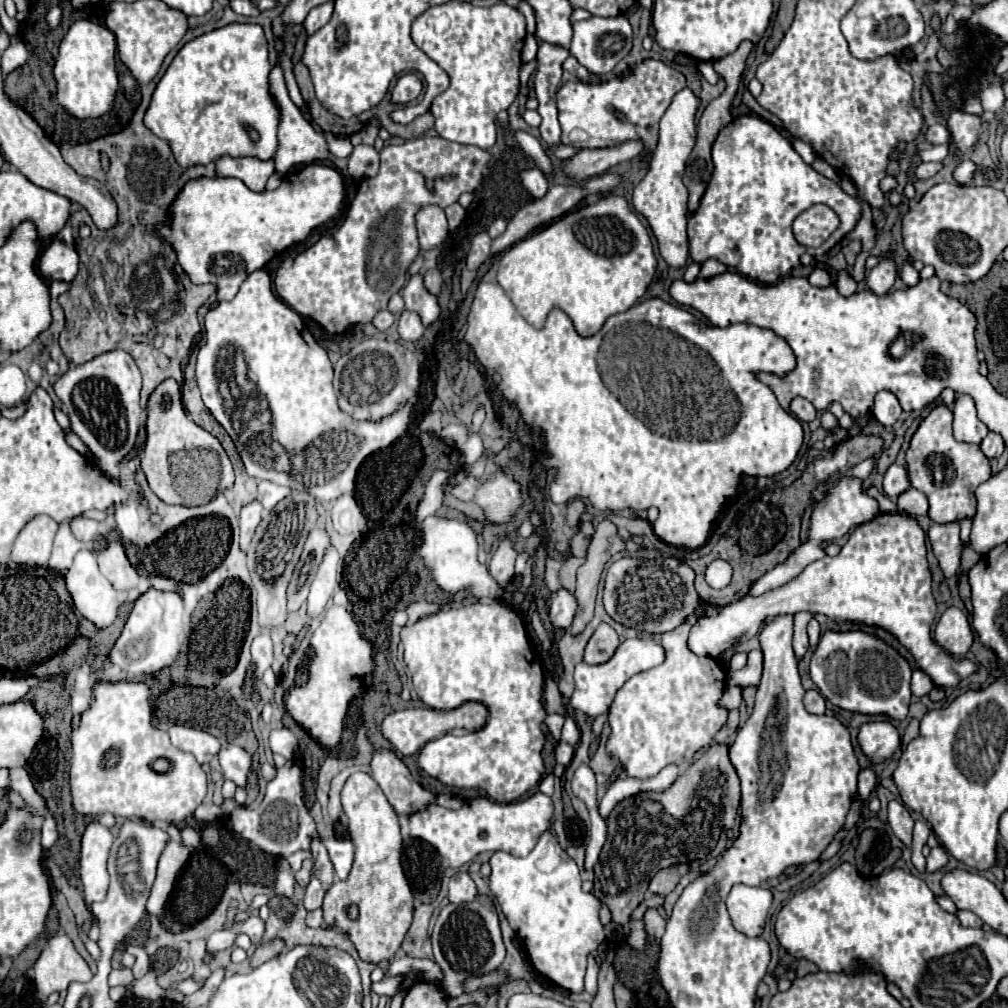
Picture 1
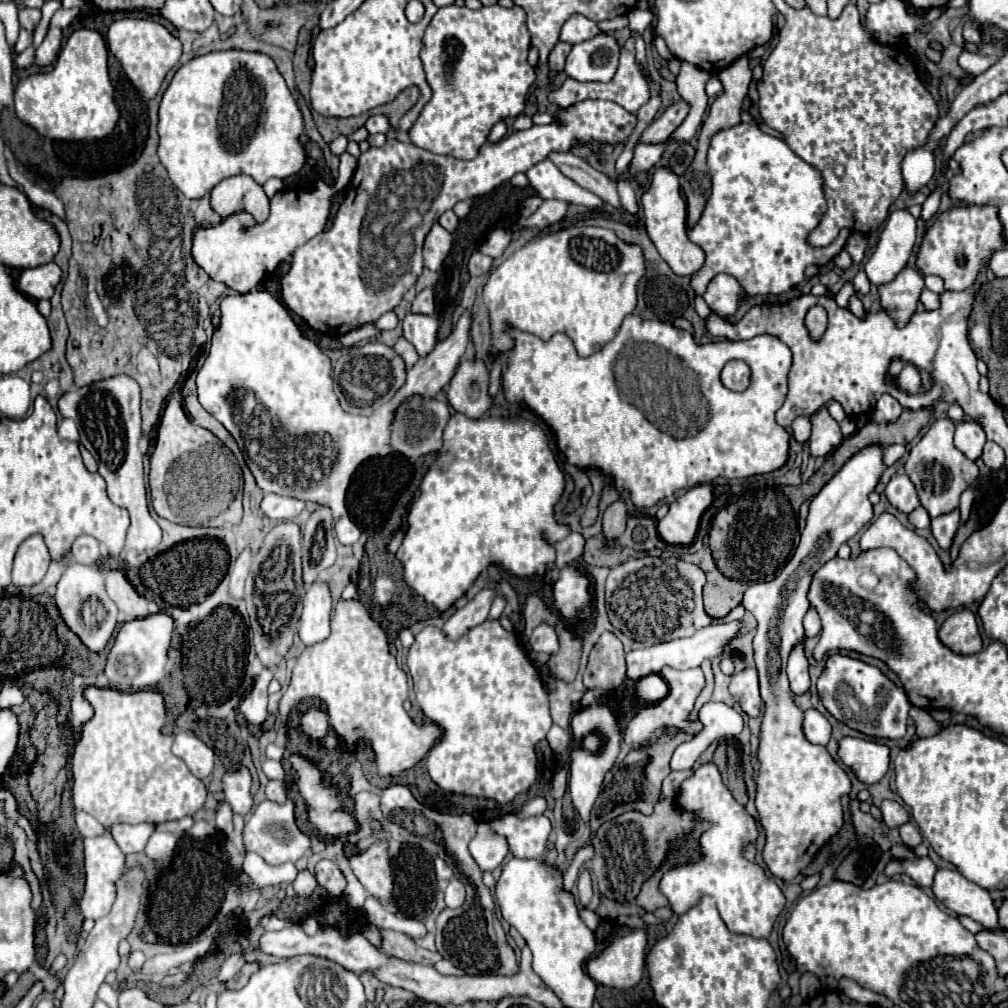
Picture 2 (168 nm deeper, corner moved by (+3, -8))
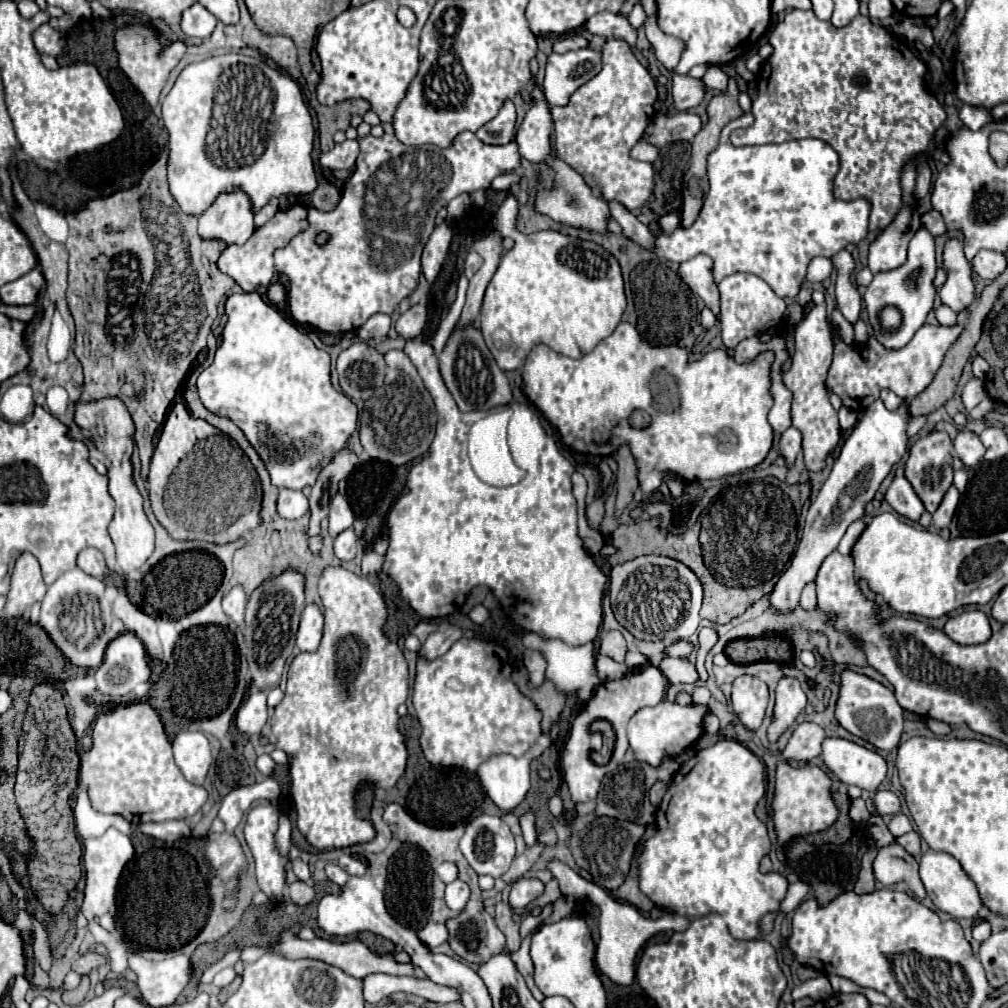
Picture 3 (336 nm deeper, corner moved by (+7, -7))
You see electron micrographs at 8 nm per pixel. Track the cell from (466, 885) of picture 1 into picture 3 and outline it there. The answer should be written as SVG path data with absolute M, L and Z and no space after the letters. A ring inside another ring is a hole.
M455 879L453 883L447 885L447 889L445 889L445 903L447 903L449 909L461 911L465 907L467 899L469 899L469 887L467 887L467 883Z

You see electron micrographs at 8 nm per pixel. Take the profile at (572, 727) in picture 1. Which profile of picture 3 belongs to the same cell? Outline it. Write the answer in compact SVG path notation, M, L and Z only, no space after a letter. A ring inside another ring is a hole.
M551 731L543 733L537 743L521 759L513 755L491 757L483 767L479 767L479 779L487 795L499 809L511 811L517 807L529 791L529 763L539 757L551 745Z

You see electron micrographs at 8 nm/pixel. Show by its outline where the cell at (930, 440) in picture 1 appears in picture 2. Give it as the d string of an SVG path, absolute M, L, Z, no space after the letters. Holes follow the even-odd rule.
M945 418L931 424L929 432L919 440L915 448L911 448L907 460L905 460L905 472L911 478L911 482L917 488L921 506L929 512L931 518L937 518L941 514L947 514L959 506L959 496L965 488L971 486L971 482L977 480L979 470L975 462L967 460L955 446L953 446L953 432L955 424Z

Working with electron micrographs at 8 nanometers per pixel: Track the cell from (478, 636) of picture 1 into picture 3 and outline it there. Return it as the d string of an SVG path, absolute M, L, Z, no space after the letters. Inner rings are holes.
M459 639L445 655L425 659L417 655L417 675L413 685L413 707L421 723L421 749L425 759L435 767L459 767L477 773L479 765L493 755L509 753L513 757L525 755L543 733L541 709L525 697L511 679L513 665L505 647L483 639Z

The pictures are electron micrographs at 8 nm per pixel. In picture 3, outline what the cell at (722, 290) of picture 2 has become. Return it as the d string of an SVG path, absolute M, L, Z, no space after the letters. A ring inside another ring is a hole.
M733 273L729 277L725 277L719 283L719 297L721 297L721 309L719 309L719 321L723 325L723 343L727 349L733 349L739 341L757 335L769 321L777 321L785 315L785 307L787 303L777 297L771 287L749 273Z

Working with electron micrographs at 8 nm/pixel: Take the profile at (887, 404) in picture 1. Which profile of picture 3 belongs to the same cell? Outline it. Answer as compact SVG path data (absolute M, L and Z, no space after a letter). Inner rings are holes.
M883 389L881 391L881 401L885 403L885 407L889 409L889 411L897 411L899 409L899 405L903 403L903 399L899 399L893 391L889 391L889 389Z

